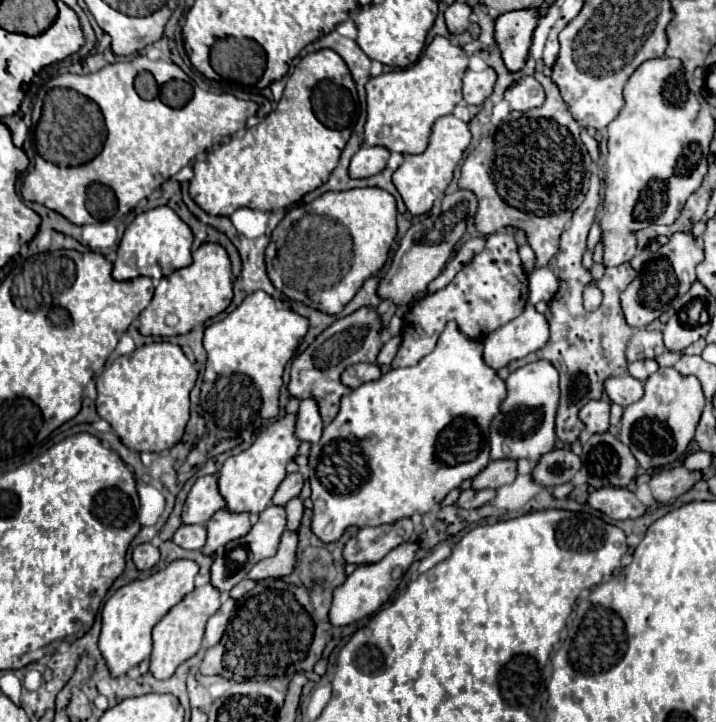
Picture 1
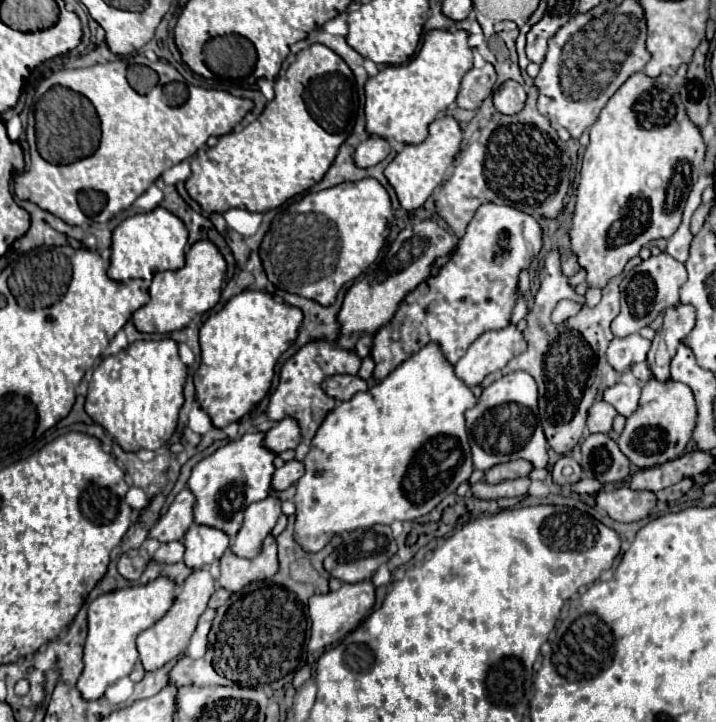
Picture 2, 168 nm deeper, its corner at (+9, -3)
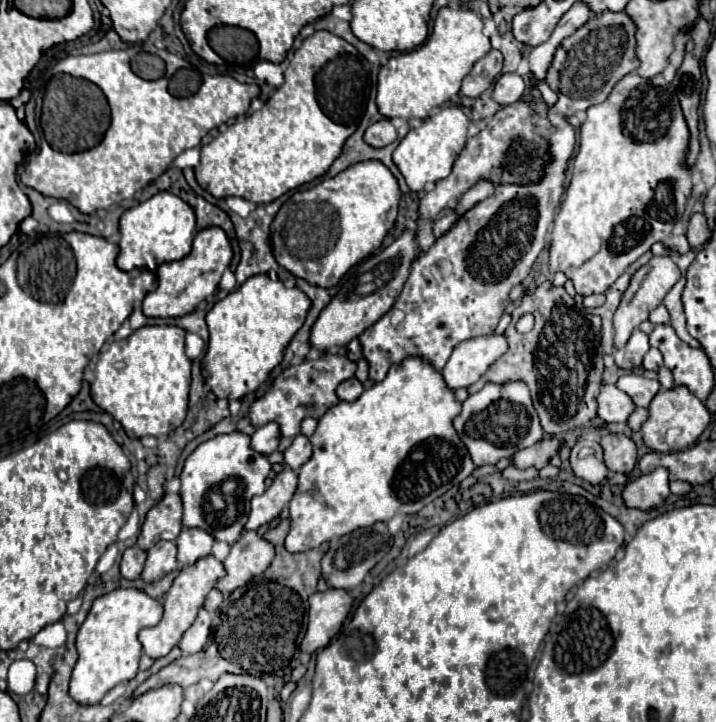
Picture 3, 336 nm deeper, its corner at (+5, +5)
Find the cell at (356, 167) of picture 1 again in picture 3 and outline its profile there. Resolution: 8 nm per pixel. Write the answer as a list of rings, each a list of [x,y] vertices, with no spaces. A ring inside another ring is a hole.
[[[382,119],[382,121],[374,123],[374,125],[370,125],[370,127],[366,129],[366,133],[364,133],[364,141],[366,141],[370,147],[376,147],[376,149],[394,143],[396,137],[398,137],[398,135],[396,135],[396,129],[394,129],[394,125],[392,125],[388,119]]]

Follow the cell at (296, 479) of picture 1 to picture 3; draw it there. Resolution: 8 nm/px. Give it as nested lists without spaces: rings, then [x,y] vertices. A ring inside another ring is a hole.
[[[296,435],[292,445],[284,451],[284,463],[290,469],[300,469],[312,457],[312,445],[304,435]]]

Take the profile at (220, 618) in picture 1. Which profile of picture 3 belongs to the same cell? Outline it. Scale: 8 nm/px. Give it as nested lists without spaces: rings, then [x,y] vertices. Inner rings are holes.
[[[200,609],[196,621],[184,633],[184,637],[178,643],[178,647],[184,653],[198,653],[198,651],[202,651],[202,647],[206,645],[206,641],[210,637],[210,625],[212,625],[212,615],[206,609]]]

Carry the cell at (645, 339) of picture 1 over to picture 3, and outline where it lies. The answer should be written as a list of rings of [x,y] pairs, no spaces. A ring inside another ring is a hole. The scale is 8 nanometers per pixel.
[[[634,329],[632,337],[628,339],[628,343],[622,349],[616,349],[612,353],[612,357],[614,357],[618,367],[632,371],[632,369],[642,365],[642,357],[646,355],[648,349],[650,349],[648,335],[644,331],[640,331],[640,329]]]

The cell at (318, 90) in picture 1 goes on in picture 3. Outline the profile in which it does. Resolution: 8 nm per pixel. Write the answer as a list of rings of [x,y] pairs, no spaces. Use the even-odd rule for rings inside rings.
[[[316,31],[294,53],[282,87],[264,107],[202,145],[202,159],[194,169],[198,185],[216,199],[244,197],[258,205],[322,177],[338,159],[344,141],[356,131],[370,89],[368,61],[334,33]]]

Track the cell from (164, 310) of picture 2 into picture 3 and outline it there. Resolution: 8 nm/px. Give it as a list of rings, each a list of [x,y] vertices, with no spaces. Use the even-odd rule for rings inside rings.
[[[220,227],[198,231],[192,243],[192,251],[184,259],[162,263],[158,267],[156,271],[158,287],[150,291],[142,301],[142,313],[146,317],[162,317],[162,319],[182,317],[186,313],[192,313],[198,307],[198,303],[208,299],[218,289],[220,277],[224,269],[230,265],[230,261],[232,261],[232,247],[226,233]]]

